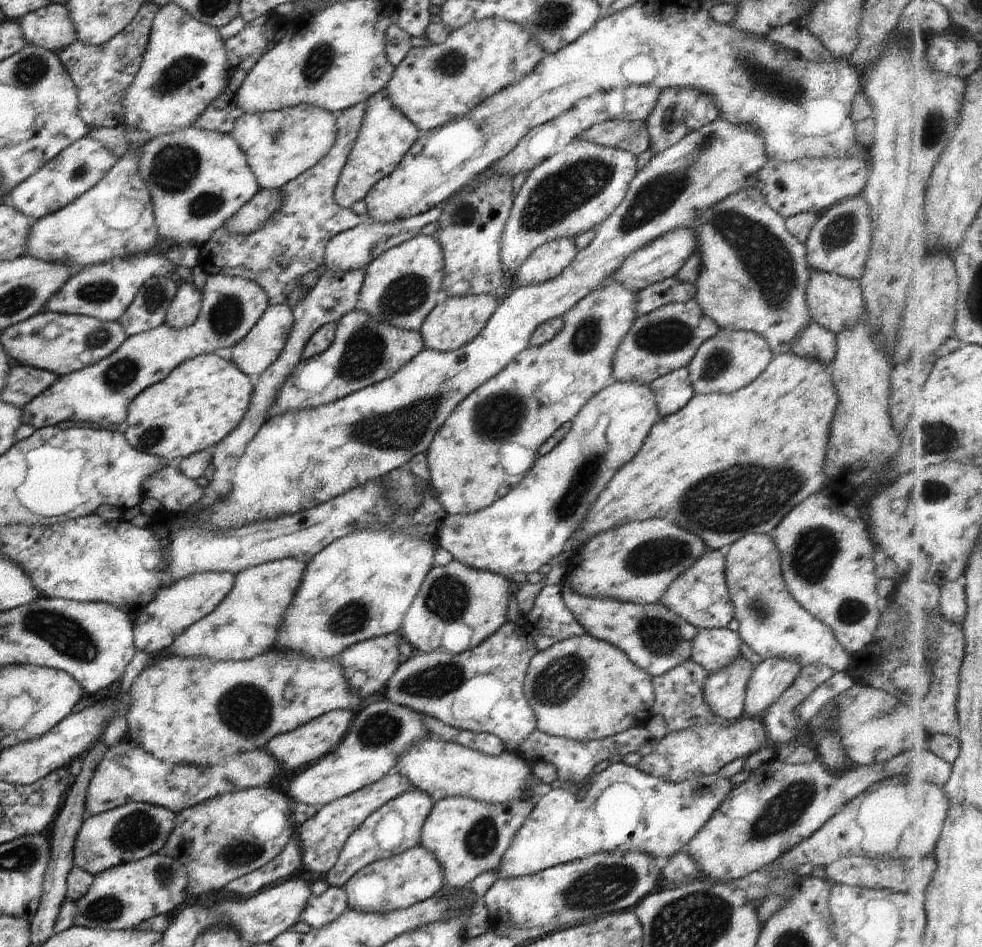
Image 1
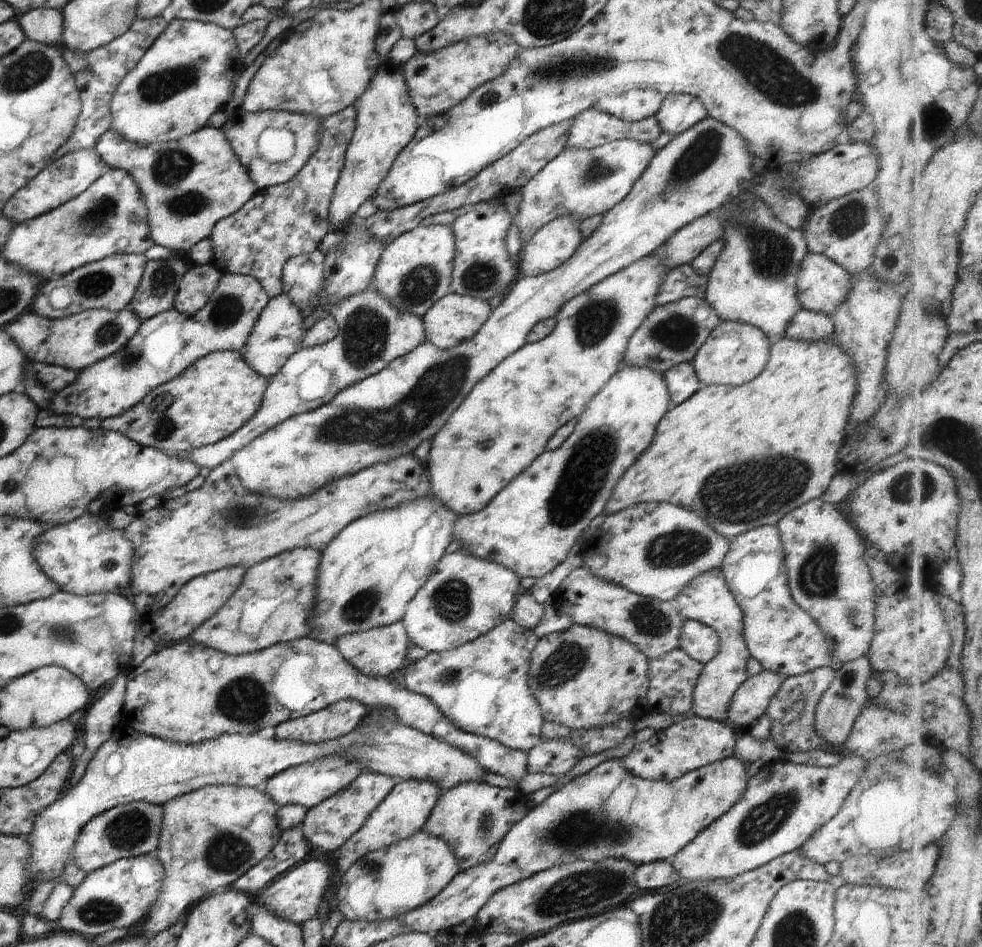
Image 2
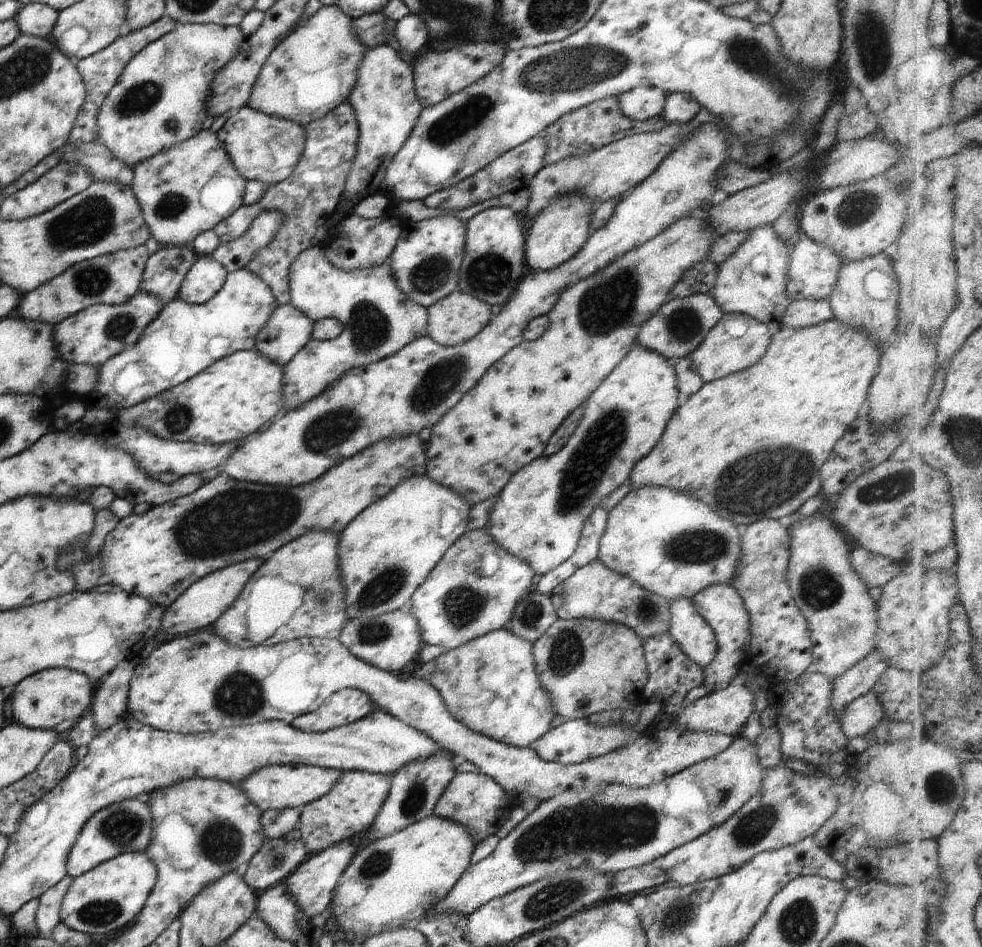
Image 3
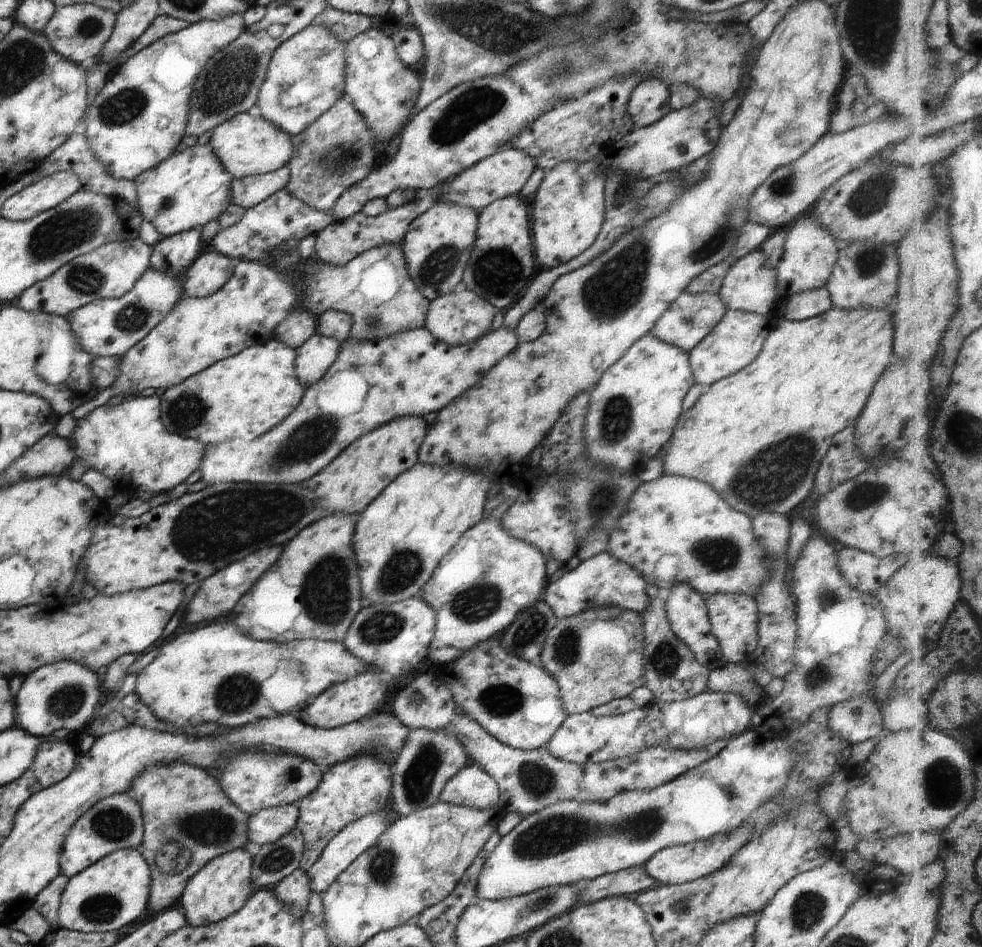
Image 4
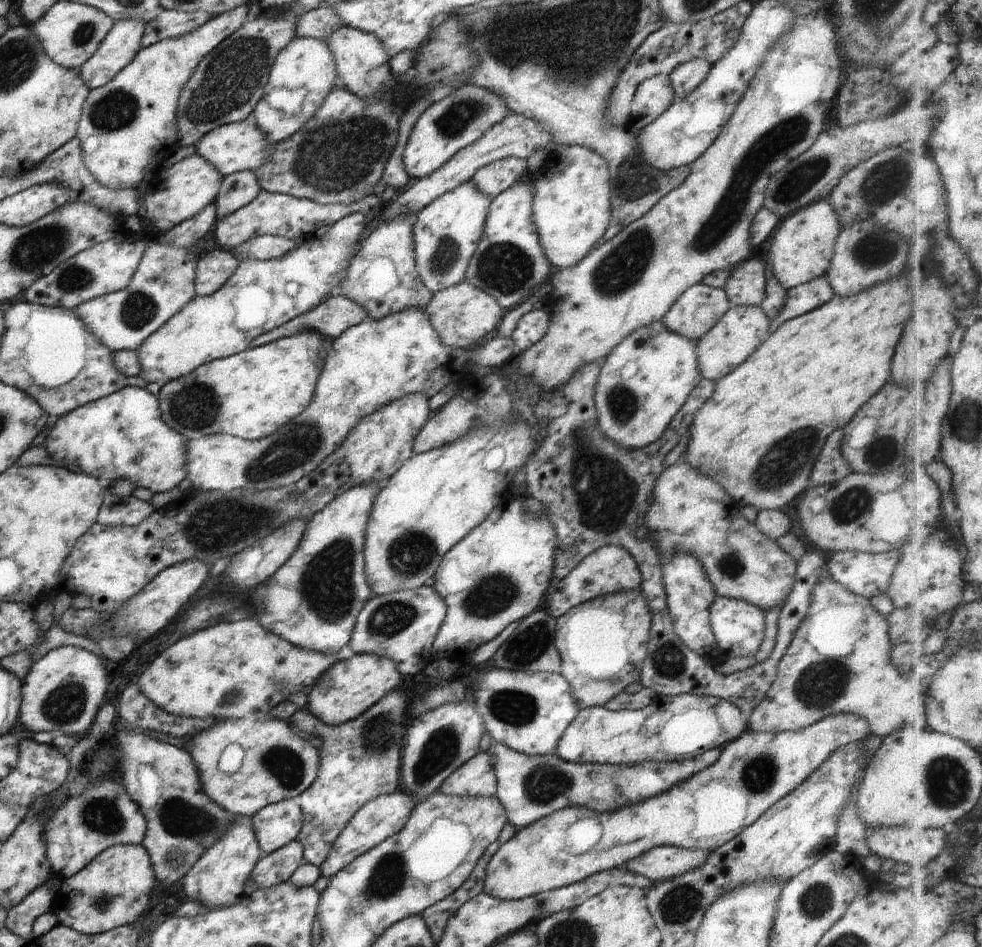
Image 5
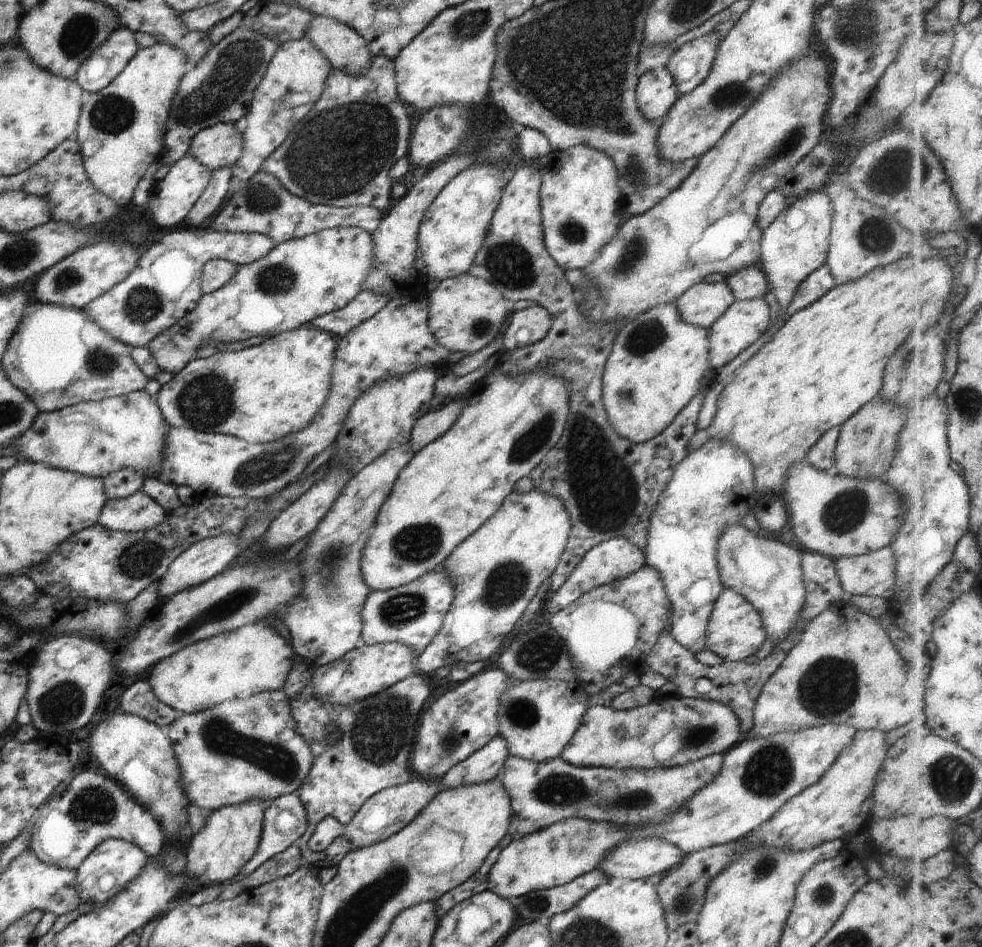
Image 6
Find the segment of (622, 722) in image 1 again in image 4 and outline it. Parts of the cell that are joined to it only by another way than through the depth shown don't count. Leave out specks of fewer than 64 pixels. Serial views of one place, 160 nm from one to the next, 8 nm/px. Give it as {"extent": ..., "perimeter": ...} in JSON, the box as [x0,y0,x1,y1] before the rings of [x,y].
{"extent":[540,606,644,715],"perimeter":[[[594,606],[585,612],[580,612],[575,616],[570,616],[570,618],[562,618],[557,620],[557,624],[552,628],[544,646],[542,646],[542,654],[540,660],[542,660],[542,669],[548,672],[560,686],[560,698],[562,698],[562,703],[564,704],[564,710],[566,710],[566,715],[572,715],[577,713],[591,712],[594,708],[608,704],[612,700],[617,700],[620,698],[629,697],[632,690],[636,690],[640,686],[644,686],[644,668],[643,668],[643,649],[644,649],[644,620],[641,613],[632,612],[632,610],[622,610],[620,606]]]}

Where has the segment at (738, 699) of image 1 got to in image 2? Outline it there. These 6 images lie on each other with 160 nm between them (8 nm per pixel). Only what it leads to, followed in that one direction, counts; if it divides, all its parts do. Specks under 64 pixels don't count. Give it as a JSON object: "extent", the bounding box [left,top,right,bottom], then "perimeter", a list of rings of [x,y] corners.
{"extent":[673,567,751,721],"perimeter":[[[721,567],[695,576],[681,588],[673,600],[676,610],[685,619],[693,619],[713,628],[720,637],[719,653],[703,665],[693,690],[691,714],[715,721],[726,721],[729,704],[740,685],[750,676],[746,663],[751,654],[743,638],[743,614],[727,587]]]}

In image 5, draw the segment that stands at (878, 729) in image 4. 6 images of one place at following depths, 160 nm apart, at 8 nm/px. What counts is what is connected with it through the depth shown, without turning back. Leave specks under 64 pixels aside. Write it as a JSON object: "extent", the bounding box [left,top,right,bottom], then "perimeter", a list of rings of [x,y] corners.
{"extent":[483,713,870,901],"perimeter":[[[850,713],[827,716],[797,731],[774,734],[748,729],[736,740],[725,744],[714,764],[678,782],[666,792],[611,811],[594,812],[594,809],[586,807],[569,806],[517,829],[515,835],[501,844],[488,862],[483,892],[503,901],[540,896],[544,891],[559,889],[593,874],[622,867],[629,860],[656,847],[706,849],[711,852],[730,842],[744,827],[756,822],[773,804],[790,794],[829,758],[831,752],[850,743],[862,743],[870,735],[866,719]]]}

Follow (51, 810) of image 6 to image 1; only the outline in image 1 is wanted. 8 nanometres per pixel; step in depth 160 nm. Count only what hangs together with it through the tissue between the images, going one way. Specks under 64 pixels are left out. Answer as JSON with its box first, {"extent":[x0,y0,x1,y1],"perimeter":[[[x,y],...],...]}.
{"extent":[73,803,174,875],"perimeter":[[[127,803],[101,814],[86,816],[78,830],[73,849],[74,867],[98,875],[114,866],[163,853],[174,824],[174,812],[147,803]]]}

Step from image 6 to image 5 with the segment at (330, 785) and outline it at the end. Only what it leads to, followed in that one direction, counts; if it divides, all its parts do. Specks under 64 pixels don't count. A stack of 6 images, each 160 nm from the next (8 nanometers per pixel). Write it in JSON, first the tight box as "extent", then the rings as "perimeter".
{"extent":[288,690,408,867],"perimeter":[[[392,690],[363,715],[338,726],[324,724],[318,720],[318,716],[313,711],[307,711],[305,707],[294,713],[288,720],[301,734],[318,737],[323,742],[316,780],[310,788],[292,798],[302,809],[303,814],[302,828],[295,839],[302,843],[304,863],[319,867],[329,855],[329,850],[336,837],[359,808],[380,795],[389,795],[401,788],[401,752],[407,734],[407,729],[404,727],[404,714],[408,713],[408,705],[406,705],[408,699],[404,700],[404,698],[405,695],[402,692]]]}

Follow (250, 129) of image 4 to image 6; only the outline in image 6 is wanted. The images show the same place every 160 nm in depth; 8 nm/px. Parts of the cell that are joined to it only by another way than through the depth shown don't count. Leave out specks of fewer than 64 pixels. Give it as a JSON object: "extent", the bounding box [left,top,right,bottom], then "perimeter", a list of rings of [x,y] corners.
{"extent":[188,123,243,171],"perimeter":[[[216,123],[193,136],[188,154],[196,157],[198,162],[207,166],[211,171],[226,167],[232,168],[243,153],[243,133],[238,132],[233,123]]]}

